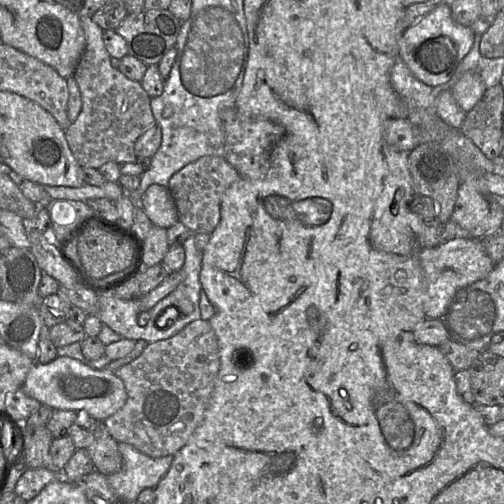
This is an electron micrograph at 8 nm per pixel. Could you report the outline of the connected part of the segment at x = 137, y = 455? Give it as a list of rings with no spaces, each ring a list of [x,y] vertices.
[[[120,442],[124,465],[120,472],[107,476],[114,492],[127,501],[136,501],[140,492],[155,488],[168,472],[173,456],[149,457],[130,444]]]

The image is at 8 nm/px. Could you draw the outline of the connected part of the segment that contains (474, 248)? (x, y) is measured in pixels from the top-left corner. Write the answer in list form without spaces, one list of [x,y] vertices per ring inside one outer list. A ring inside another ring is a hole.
[[[468,237],[454,241],[461,242],[456,242],[455,247],[450,247],[455,243],[450,242],[422,248],[419,252],[419,260],[426,280],[423,307],[427,319],[441,318],[457,290],[485,278],[495,265],[484,250],[480,239]]]

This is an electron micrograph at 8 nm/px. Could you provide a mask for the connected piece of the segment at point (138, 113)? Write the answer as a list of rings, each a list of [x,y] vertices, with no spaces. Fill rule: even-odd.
[[[90,16],[80,17],[86,46],[73,77],[78,83],[82,110],[65,130],[69,147],[81,167],[98,169],[107,162],[135,163],[135,143],[157,122],[151,110],[151,97],[140,82],[127,78],[110,62],[103,30]]]

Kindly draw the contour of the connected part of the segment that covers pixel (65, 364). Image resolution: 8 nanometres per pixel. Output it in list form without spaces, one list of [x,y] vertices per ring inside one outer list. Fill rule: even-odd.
[[[57,356],[46,364],[35,361],[21,388],[28,396],[52,409],[85,410],[99,422],[116,413],[127,399],[124,384],[114,372],[94,369],[85,360],[66,356]]]

